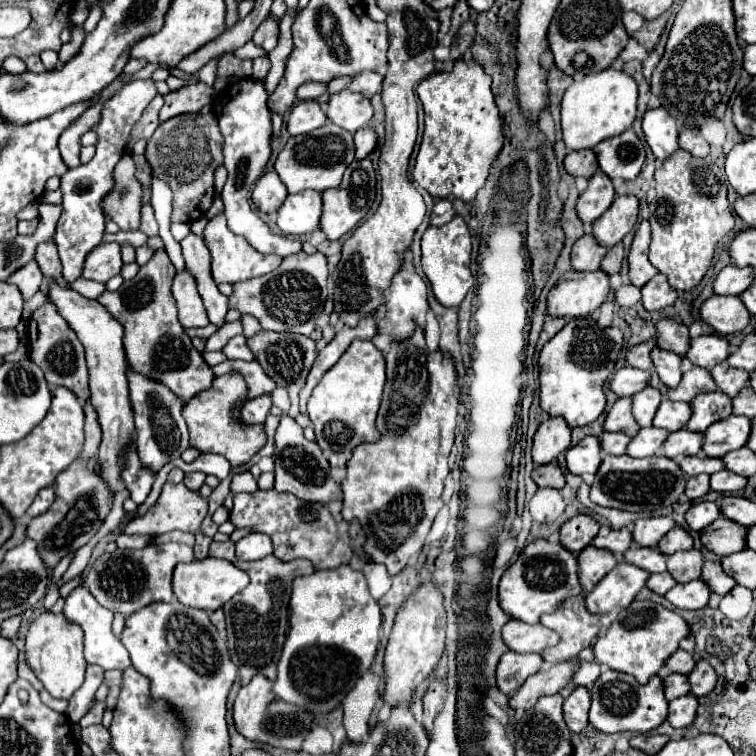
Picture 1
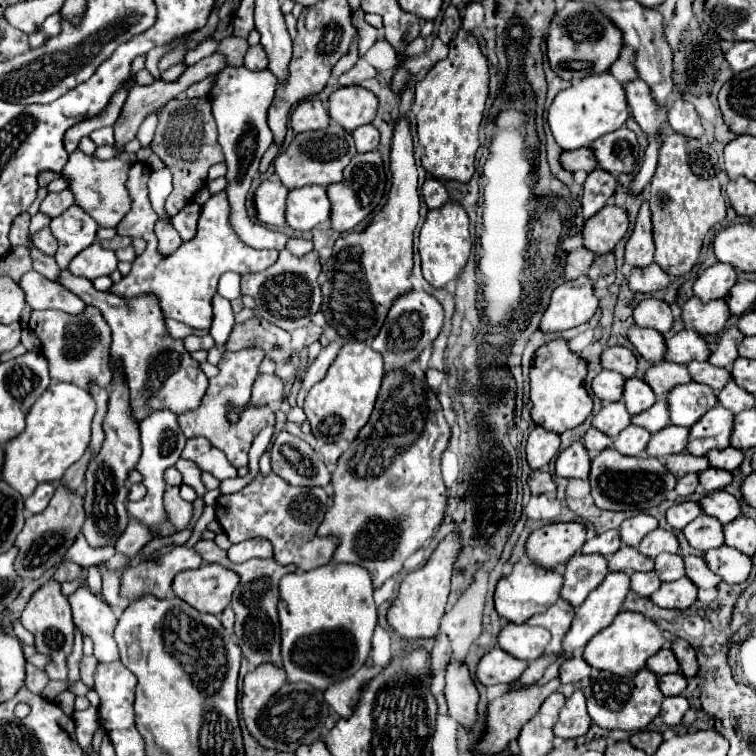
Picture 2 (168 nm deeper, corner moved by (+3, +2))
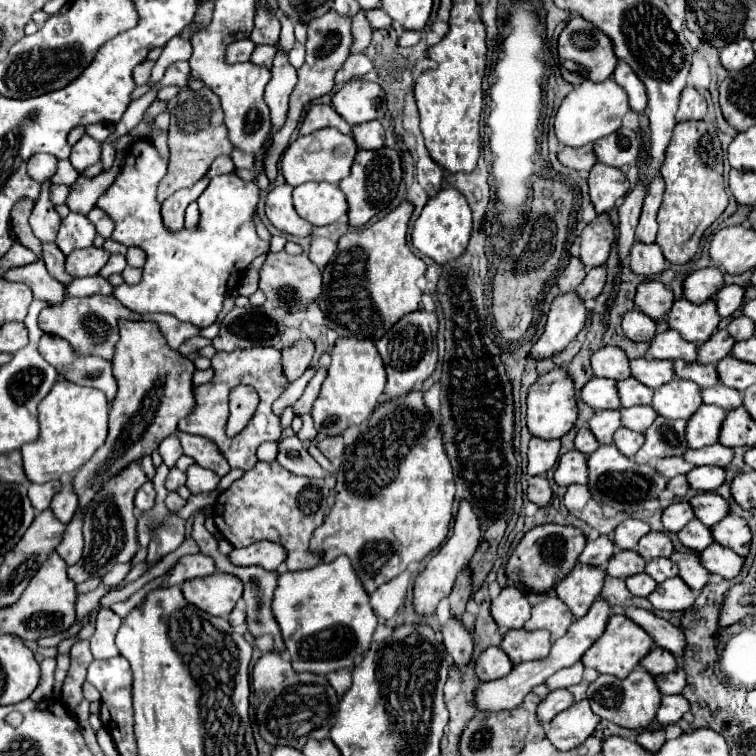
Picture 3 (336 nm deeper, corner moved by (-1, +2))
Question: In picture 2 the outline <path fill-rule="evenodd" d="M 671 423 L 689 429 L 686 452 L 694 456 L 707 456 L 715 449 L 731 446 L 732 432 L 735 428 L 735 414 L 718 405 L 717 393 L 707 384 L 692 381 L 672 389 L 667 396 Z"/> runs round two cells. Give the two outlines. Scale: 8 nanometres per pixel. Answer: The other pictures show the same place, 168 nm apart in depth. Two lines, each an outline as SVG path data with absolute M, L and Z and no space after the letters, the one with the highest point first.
M692 381L672 389L667 396L671 423L691 429L718 405L717 393L707 384Z
M717 405L689 429L685 451L694 456L707 456L715 449L728 448L734 428L735 414Z

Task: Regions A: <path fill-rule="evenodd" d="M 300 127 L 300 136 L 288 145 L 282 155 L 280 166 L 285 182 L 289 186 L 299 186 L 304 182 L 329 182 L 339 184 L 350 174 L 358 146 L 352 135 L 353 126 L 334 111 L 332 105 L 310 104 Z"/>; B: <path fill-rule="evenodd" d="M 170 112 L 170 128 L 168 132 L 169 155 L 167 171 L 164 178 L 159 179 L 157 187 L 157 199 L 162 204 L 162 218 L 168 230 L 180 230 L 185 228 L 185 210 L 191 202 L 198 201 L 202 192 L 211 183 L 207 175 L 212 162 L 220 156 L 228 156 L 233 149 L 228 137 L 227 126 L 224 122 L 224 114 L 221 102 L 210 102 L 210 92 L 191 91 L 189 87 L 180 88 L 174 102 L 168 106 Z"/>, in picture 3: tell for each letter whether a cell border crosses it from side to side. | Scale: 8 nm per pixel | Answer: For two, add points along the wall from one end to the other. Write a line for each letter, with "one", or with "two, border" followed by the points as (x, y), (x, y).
A: two, border (300, 135), (329, 126), (335, 127), (347, 135), (351, 135)
B: two, border (206, 175), (204, 174), (193, 184), (174, 191), (162, 203)

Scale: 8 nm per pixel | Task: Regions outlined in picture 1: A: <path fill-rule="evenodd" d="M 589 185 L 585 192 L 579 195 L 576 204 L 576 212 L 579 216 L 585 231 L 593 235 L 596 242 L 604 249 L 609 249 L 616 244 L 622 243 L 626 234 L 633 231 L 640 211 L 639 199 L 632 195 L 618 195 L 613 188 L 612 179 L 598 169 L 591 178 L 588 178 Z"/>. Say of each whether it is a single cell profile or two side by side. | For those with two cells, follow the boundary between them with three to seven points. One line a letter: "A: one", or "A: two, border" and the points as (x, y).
A: two, border (614, 196), (612, 202), (591, 225), (589, 231)

